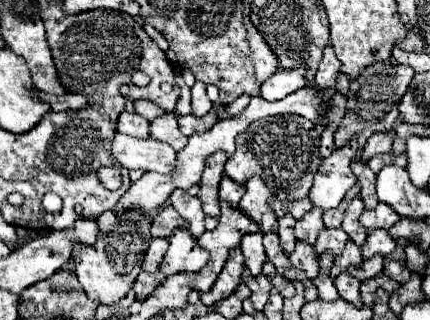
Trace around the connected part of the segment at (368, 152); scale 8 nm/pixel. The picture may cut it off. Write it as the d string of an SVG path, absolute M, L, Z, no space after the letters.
M386 131L386 133L376 133L376 135L372 135L372 137L368 139L364 151L360 151L360 161L368 163L374 155L390 151L392 141L394 141L394 131Z

